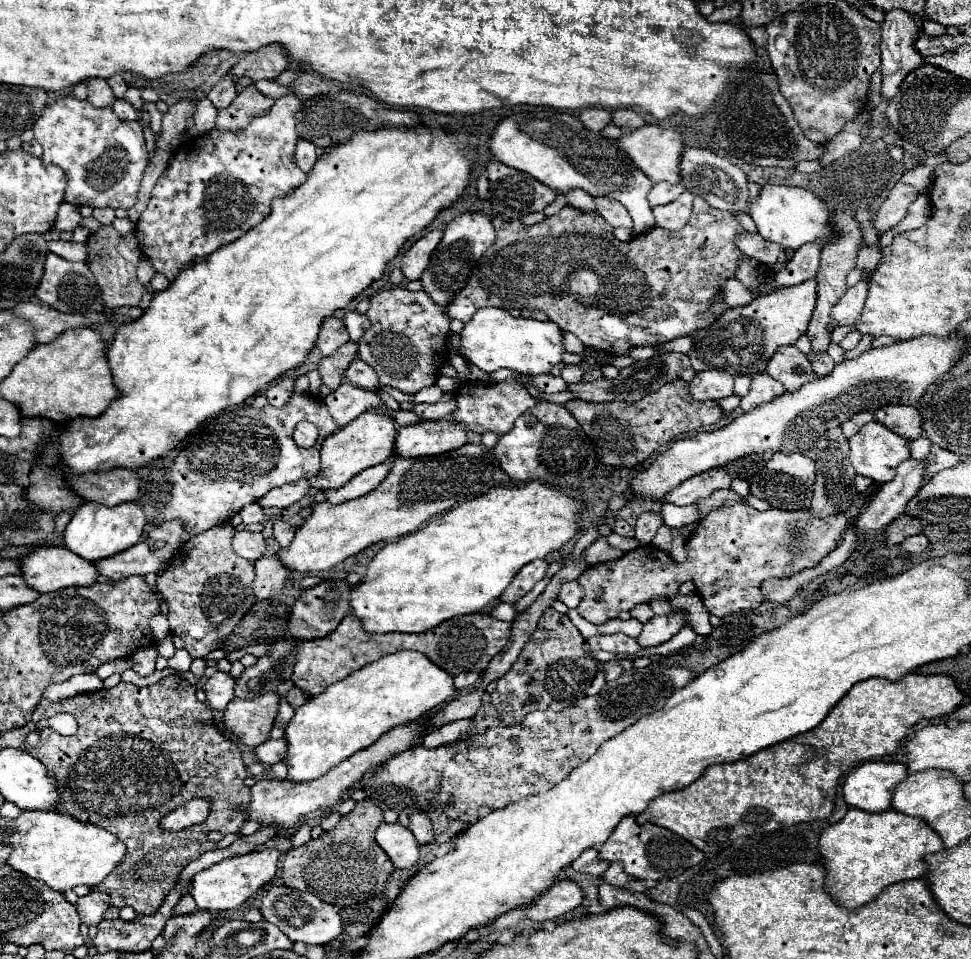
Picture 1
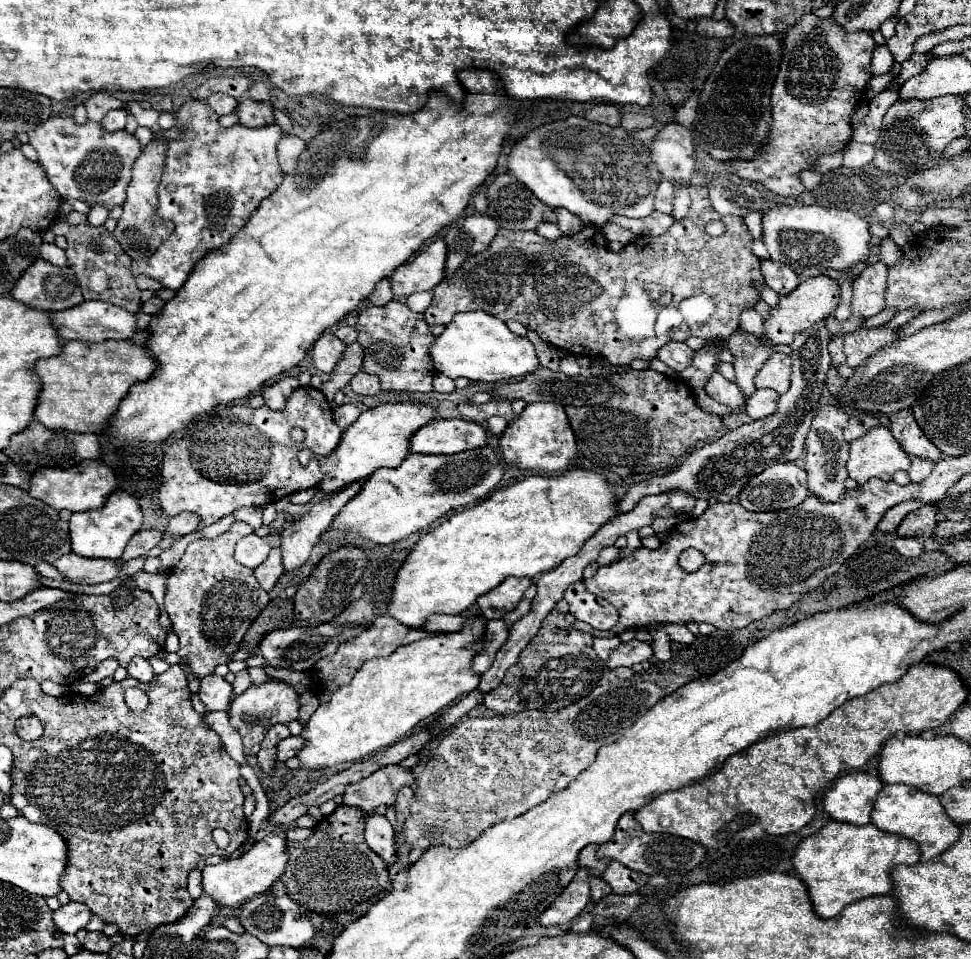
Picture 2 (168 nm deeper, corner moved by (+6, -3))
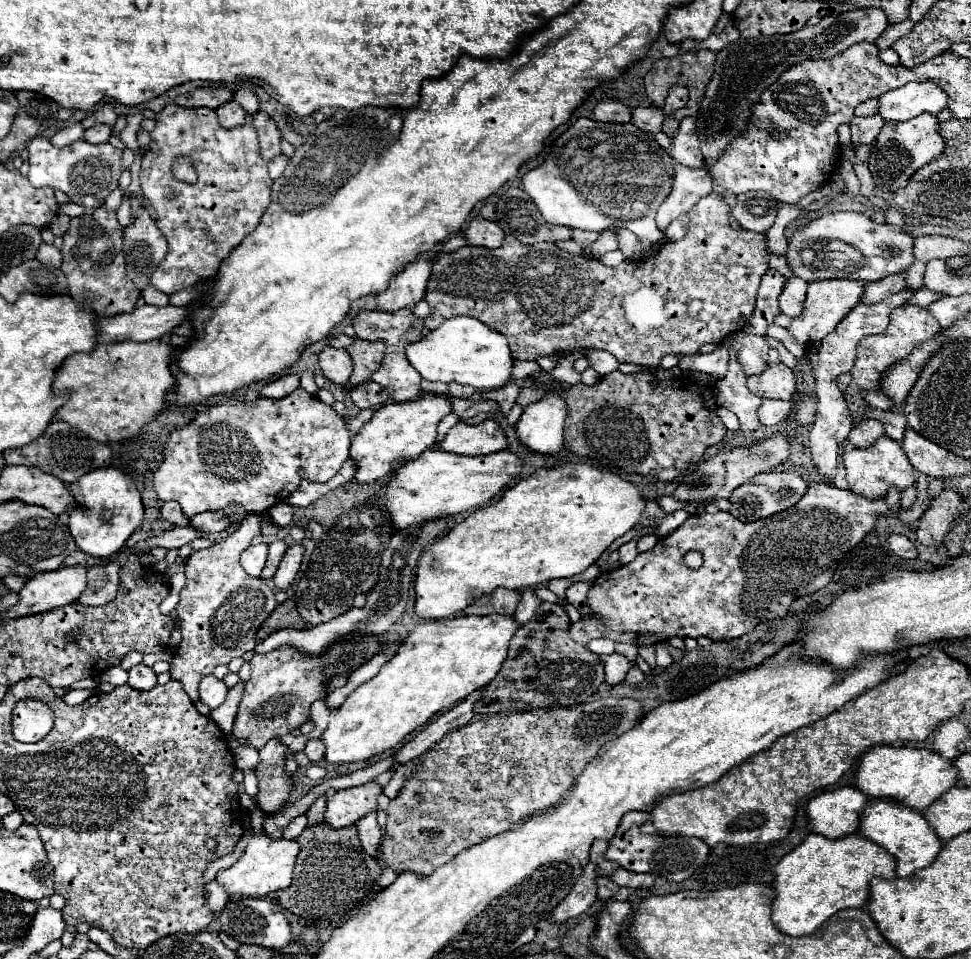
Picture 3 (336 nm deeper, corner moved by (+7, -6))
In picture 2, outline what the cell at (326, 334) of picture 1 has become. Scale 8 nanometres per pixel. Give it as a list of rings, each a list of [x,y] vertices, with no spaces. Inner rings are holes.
[[[325,333],[319,341],[315,341],[311,357],[315,367],[329,375],[337,367],[339,359],[343,357],[343,351],[345,351],[345,343],[339,341],[333,333]]]

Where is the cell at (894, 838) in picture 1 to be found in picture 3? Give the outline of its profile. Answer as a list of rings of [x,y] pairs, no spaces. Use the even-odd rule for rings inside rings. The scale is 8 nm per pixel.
[[[808,834],[808,838],[794,848],[790,854],[786,854],[774,868],[774,888],[776,888],[776,900],[772,904],[772,920],[774,924],[790,936],[808,936],[814,934],[830,916],[834,916],[838,910],[844,908],[864,908],[870,900],[870,880],[874,876],[880,878],[896,878],[896,858],[888,854],[882,846],[876,846],[874,842],[866,840],[862,834],[848,834],[836,840],[830,840],[822,834]]]

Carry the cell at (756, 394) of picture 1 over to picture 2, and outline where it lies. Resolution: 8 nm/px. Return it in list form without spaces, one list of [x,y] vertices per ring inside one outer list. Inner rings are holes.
[[[757,389],[749,401],[747,401],[747,415],[751,419],[765,419],[767,415],[771,415],[777,407],[777,399],[779,399],[779,393],[777,391],[771,391],[771,389]]]

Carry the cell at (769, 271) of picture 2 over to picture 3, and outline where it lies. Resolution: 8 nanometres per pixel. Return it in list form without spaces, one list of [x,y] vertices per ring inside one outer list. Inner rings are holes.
[[[792,276],[792,278],[784,280],[784,288],[782,288],[782,294],[780,294],[778,302],[780,302],[780,310],[786,316],[794,318],[802,312],[804,298],[806,298],[806,288],[808,288],[808,282],[804,282],[798,276]]]

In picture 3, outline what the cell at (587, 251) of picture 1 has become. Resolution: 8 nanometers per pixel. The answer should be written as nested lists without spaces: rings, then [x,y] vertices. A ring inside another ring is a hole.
[[[710,192],[708,196],[700,198],[698,204],[690,210],[690,228],[688,234],[678,240],[678,242],[664,242],[660,246],[660,252],[640,260],[626,260],[618,266],[604,266],[600,260],[584,256],[584,254],[570,254],[566,250],[560,250],[556,244],[552,242],[540,242],[540,244],[522,244],[518,242],[514,236],[506,236],[504,244],[496,250],[490,248],[460,248],[456,252],[450,252],[446,256],[440,256],[432,268],[432,276],[428,282],[428,290],[426,290],[426,302],[430,304],[430,314],[424,320],[428,330],[436,330],[442,320],[448,320],[452,316],[472,316],[478,318],[480,322],[492,326],[494,330],[502,332],[508,342],[510,342],[510,350],[516,356],[516,360],[534,360],[536,356],[542,354],[556,354],[556,352],[570,352],[570,350],[590,350],[590,348],[598,348],[598,350],[606,350],[610,352],[618,362],[628,362],[628,364],[638,364],[638,366],[658,366],[662,356],[666,354],[694,354],[698,352],[698,348],[702,344],[714,342],[714,344],[722,344],[726,336],[730,336],[732,332],[742,330],[748,324],[748,318],[754,314],[754,304],[756,304],[756,292],[760,288],[760,280],[764,276],[764,272],[768,270],[768,246],[766,246],[766,236],[764,234],[756,234],[756,232],[744,232],[744,230],[734,230],[728,224],[728,204],[726,200],[716,194]]]

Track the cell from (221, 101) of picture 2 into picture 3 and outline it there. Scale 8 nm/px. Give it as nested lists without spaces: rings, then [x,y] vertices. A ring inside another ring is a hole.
[[[228,100],[226,104],[218,106],[218,108],[216,108],[216,114],[218,114],[220,124],[222,124],[224,128],[234,128],[234,126],[242,124],[242,122],[244,122],[244,116],[246,116],[244,108],[242,108],[236,100]]]

